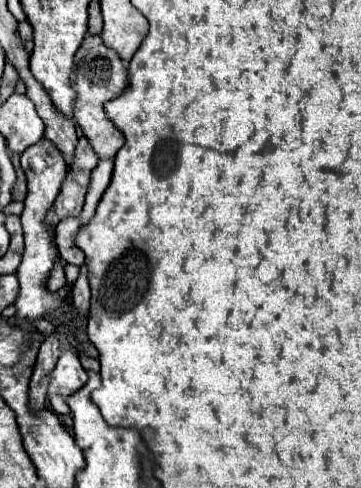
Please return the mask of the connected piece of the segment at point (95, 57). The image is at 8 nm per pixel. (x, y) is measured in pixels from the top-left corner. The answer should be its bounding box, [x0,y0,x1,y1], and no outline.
[72,35,128,159]

